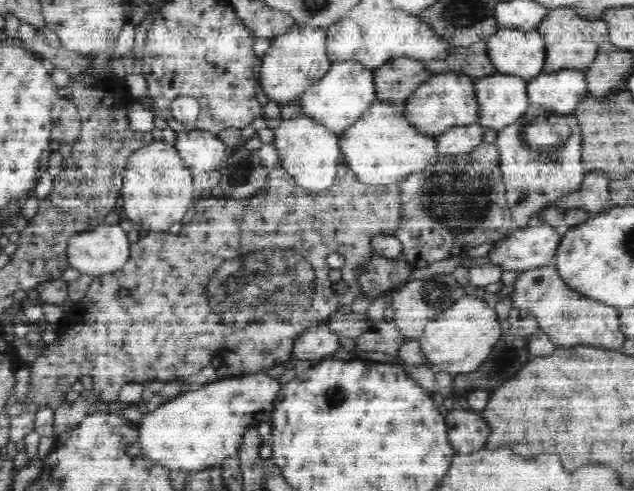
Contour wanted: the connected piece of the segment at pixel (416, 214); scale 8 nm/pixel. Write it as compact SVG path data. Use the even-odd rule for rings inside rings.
M488 142L470 154L445 156L444 161L436 162L432 169L405 177L400 183L403 221L394 233L403 245L400 259L411 263L424 259L434 263L462 255L478 245L503 240L513 225L502 181L498 145ZM476 191L484 191L486 197L476 195ZM474 199L488 199L490 203L474 203Z

